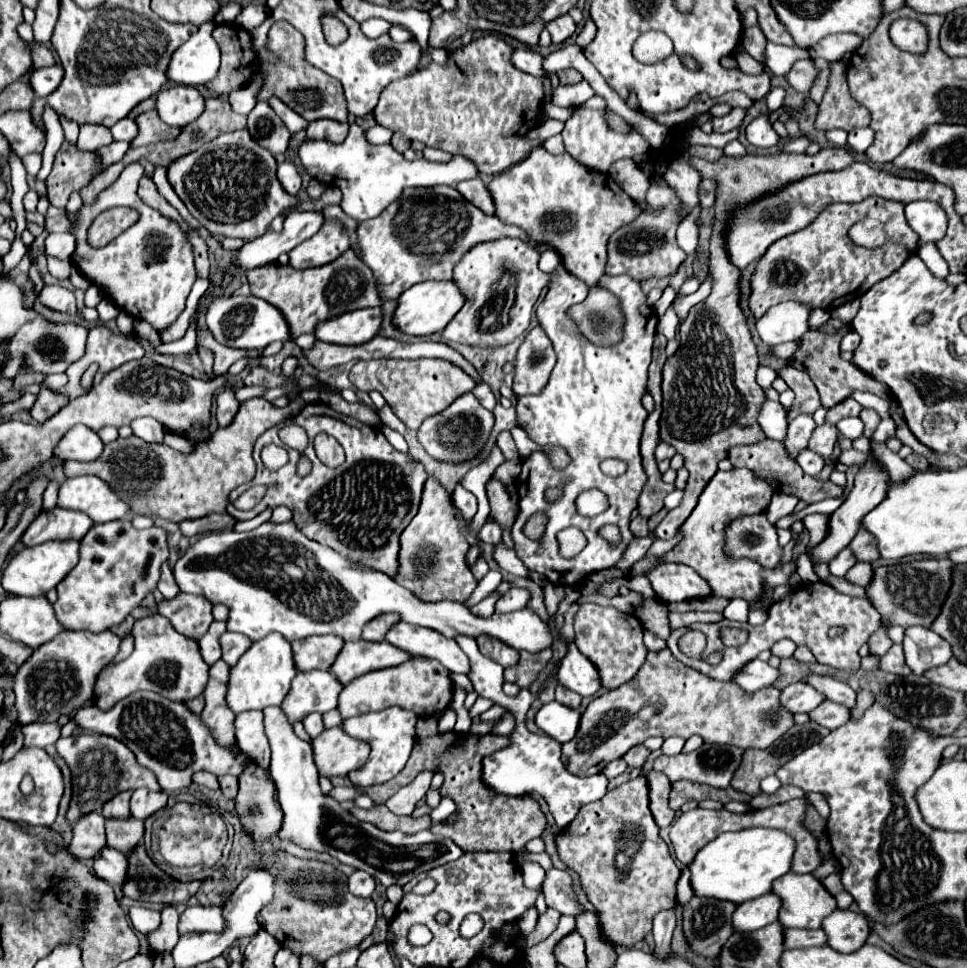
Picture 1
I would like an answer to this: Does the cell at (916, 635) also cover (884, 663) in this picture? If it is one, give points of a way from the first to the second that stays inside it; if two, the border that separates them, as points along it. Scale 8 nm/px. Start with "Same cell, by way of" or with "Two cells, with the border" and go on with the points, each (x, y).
Two cells, with the border (902, 644), (904, 650), (904, 659), (906, 660), (907, 666), (912, 670), (912, 673)

